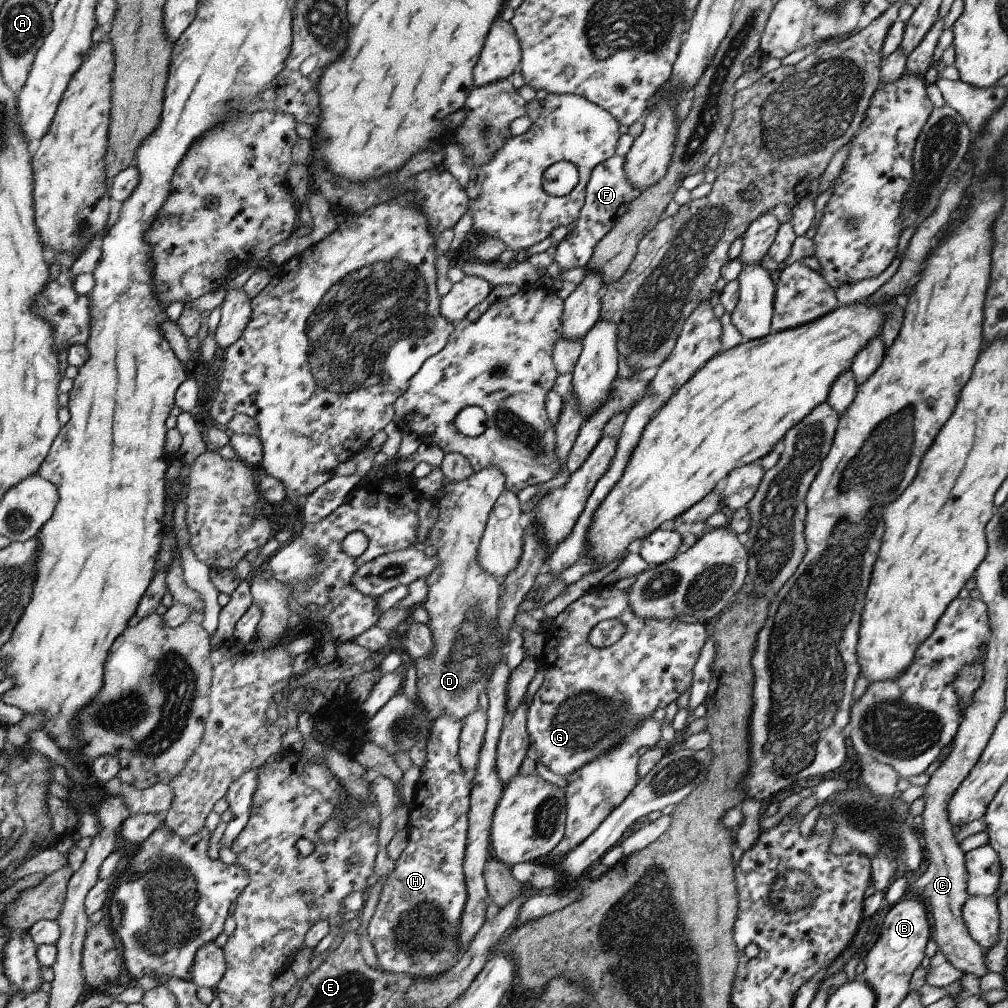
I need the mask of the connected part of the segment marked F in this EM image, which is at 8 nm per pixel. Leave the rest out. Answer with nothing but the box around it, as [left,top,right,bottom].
[554,155,636,271]

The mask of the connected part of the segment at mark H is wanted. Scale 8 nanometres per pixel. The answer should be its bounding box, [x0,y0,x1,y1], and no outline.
[369,715,471,977]

